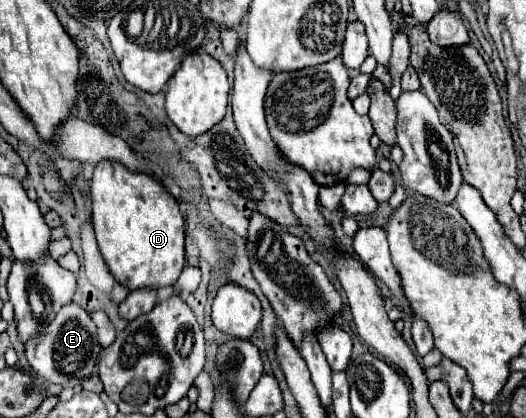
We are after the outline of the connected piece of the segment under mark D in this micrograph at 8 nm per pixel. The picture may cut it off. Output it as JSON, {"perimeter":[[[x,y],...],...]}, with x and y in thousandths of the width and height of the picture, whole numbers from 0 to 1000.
{"perimeter":[[[186,390],[175,443],[175,538],[217,667],[247,691],[323,687],[350,644],[350,519],[338,481],[300,428],[240,409],[232,390]]]}

